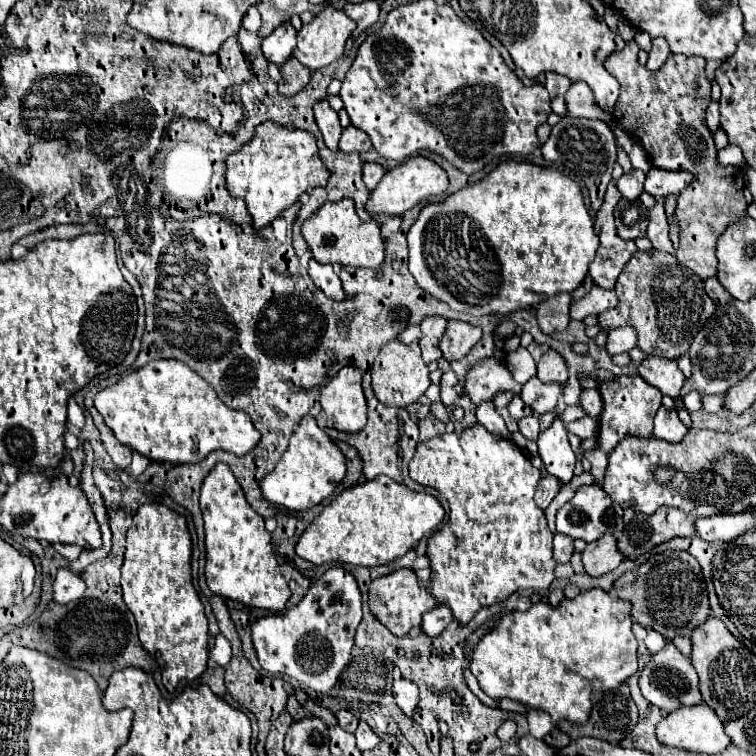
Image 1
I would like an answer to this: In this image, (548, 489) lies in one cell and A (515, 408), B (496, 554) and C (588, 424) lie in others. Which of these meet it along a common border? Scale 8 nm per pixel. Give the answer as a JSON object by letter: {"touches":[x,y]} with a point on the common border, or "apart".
{"A":"apart","B":{"touches":[535,492]},"C":"apart"}

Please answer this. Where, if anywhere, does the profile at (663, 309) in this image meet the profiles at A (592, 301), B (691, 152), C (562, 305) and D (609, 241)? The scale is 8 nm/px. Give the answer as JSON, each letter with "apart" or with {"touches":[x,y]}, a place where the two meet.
{"A":{"touches":[614,307]},"B":{"touches":[688,267]},"C":"apart","D":{"touches":[622,269]}}

